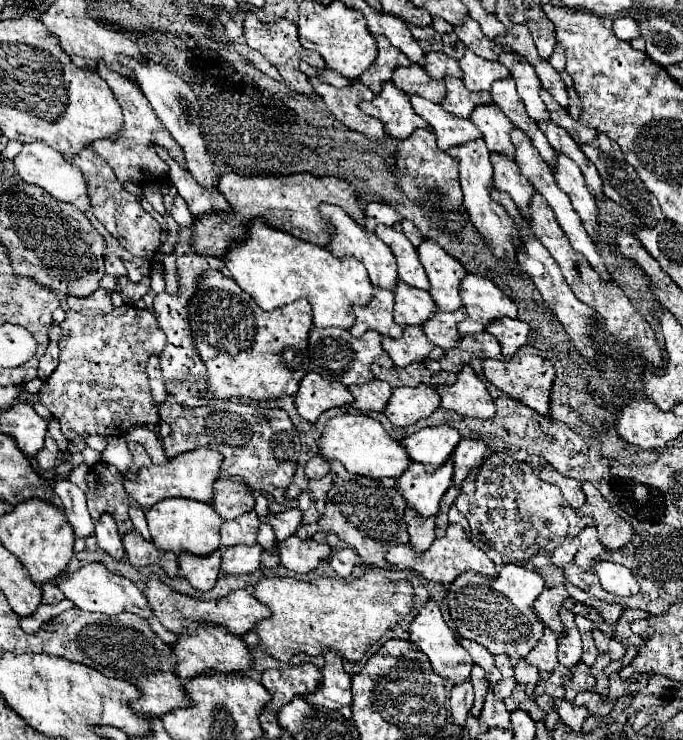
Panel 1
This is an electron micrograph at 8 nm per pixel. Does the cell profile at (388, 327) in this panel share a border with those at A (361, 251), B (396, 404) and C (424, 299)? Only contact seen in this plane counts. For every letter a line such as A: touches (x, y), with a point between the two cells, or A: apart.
A: touches (383, 288)
B: apart
C: touches (393, 311)

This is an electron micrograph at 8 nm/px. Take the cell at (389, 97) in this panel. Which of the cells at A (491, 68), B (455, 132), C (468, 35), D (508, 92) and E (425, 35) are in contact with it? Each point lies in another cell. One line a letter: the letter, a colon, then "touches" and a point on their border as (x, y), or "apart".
A: apart
B: touches (417, 113)
C: apart
D: apart
E: apart

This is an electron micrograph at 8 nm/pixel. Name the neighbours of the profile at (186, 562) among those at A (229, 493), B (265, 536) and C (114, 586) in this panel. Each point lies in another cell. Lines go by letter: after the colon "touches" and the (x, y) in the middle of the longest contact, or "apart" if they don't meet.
A: apart
B: apart
C: apart

